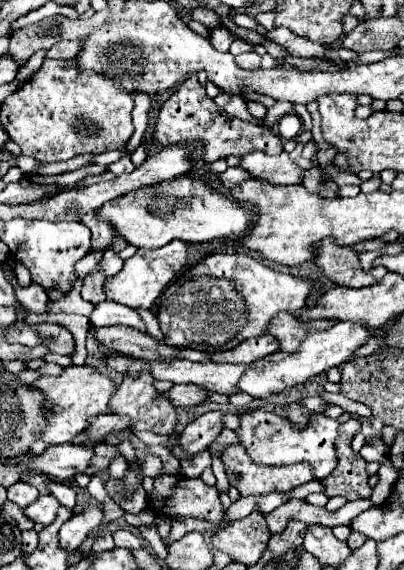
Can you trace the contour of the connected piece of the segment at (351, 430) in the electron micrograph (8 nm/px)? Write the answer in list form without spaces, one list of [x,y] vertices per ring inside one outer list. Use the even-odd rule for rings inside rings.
[[[349,419],[347,423],[339,425],[337,431],[337,467],[321,481],[323,493],[327,497],[345,497],[347,501],[367,499],[373,493],[367,483],[367,461],[351,449],[351,441],[361,431],[361,423],[359,419]]]

